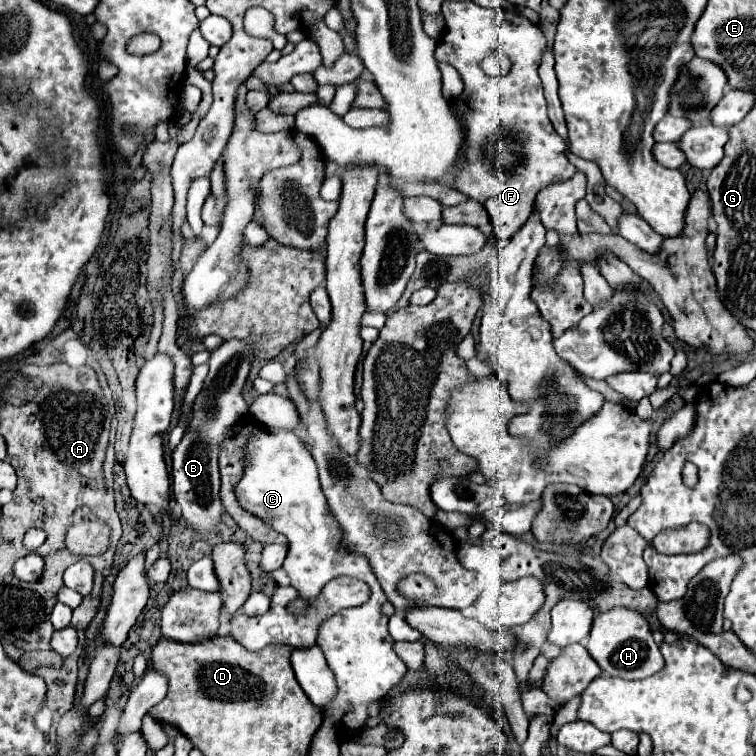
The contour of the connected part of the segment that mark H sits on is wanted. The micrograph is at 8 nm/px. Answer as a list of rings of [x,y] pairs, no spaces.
[[[611,609],[607,613],[597,613],[587,651],[607,675],[621,679],[645,679],[661,671],[665,665],[665,659],[659,653],[659,645],[653,641],[647,617],[633,609]]]

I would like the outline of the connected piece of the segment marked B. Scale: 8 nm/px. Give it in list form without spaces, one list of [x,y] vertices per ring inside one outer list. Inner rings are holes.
[[[239,339],[223,341],[215,351],[211,351],[209,375],[205,379],[203,391],[195,399],[189,433],[183,435],[173,453],[173,499],[181,507],[183,519],[193,527],[193,531],[201,535],[219,525],[223,515],[223,505],[219,499],[221,479],[217,465],[219,443],[223,441],[227,429],[249,409],[241,397],[241,389],[245,385],[251,361],[253,353],[249,345]]]

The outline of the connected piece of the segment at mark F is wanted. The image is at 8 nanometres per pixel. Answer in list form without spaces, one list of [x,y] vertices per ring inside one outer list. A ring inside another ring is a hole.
[[[443,1],[441,13],[445,17],[445,31],[437,41],[435,59],[439,63],[453,65],[459,71],[465,83],[461,97],[467,97],[463,105],[457,105],[459,113],[465,119],[463,147],[467,147],[463,167],[455,173],[455,189],[467,193],[471,199],[479,201],[487,209],[495,227],[495,235],[501,245],[505,245],[513,237],[513,233],[517,233],[517,229],[521,229],[521,225],[529,219],[535,195],[545,185],[551,185],[553,181],[567,181],[577,171],[575,165],[571,165],[565,157],[565,141],[557,135],[549,121],[547,101],[543,97],[543,87],[537,73],[541,65],[541,55],[545,51],[545,35],[541,33],[539,25],[531,23],[517,9],[485,9],[475,5],[473,1]],[[495,51],[511,61],[511,71],[501,79],[487,77],[479,67],[483,55]]]

